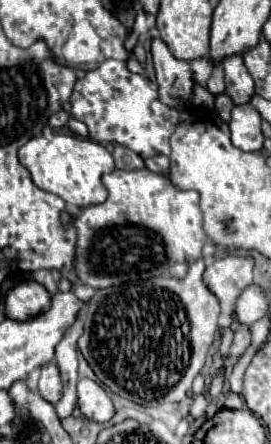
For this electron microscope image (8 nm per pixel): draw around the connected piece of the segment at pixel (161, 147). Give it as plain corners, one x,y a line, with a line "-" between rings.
106,59
96,69
86,71
82,79
74,85
74,119
88,127
88,137
96,143
120,143
142,159
154,155
170,155
170,135
174,127
188,117
190,103
178,107
168,107
160,103
158,91
142,75
134,75
126,69
124,61

